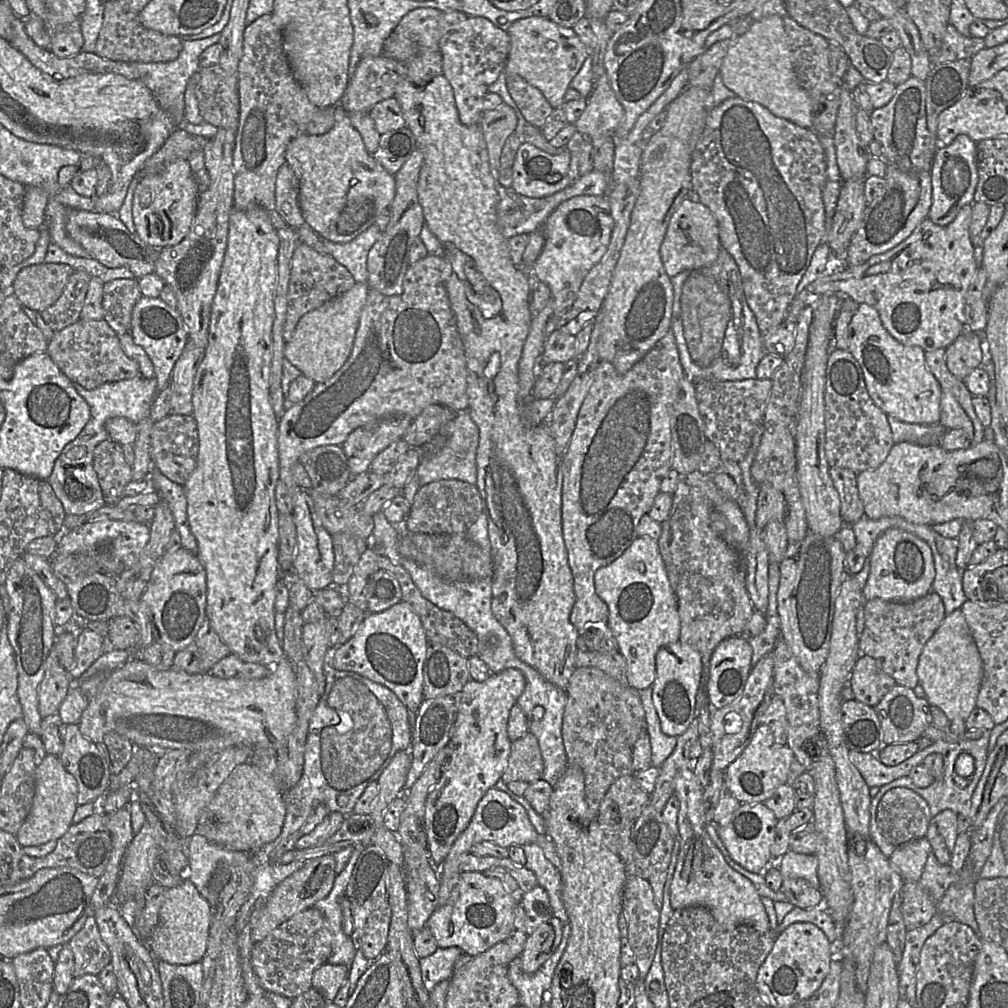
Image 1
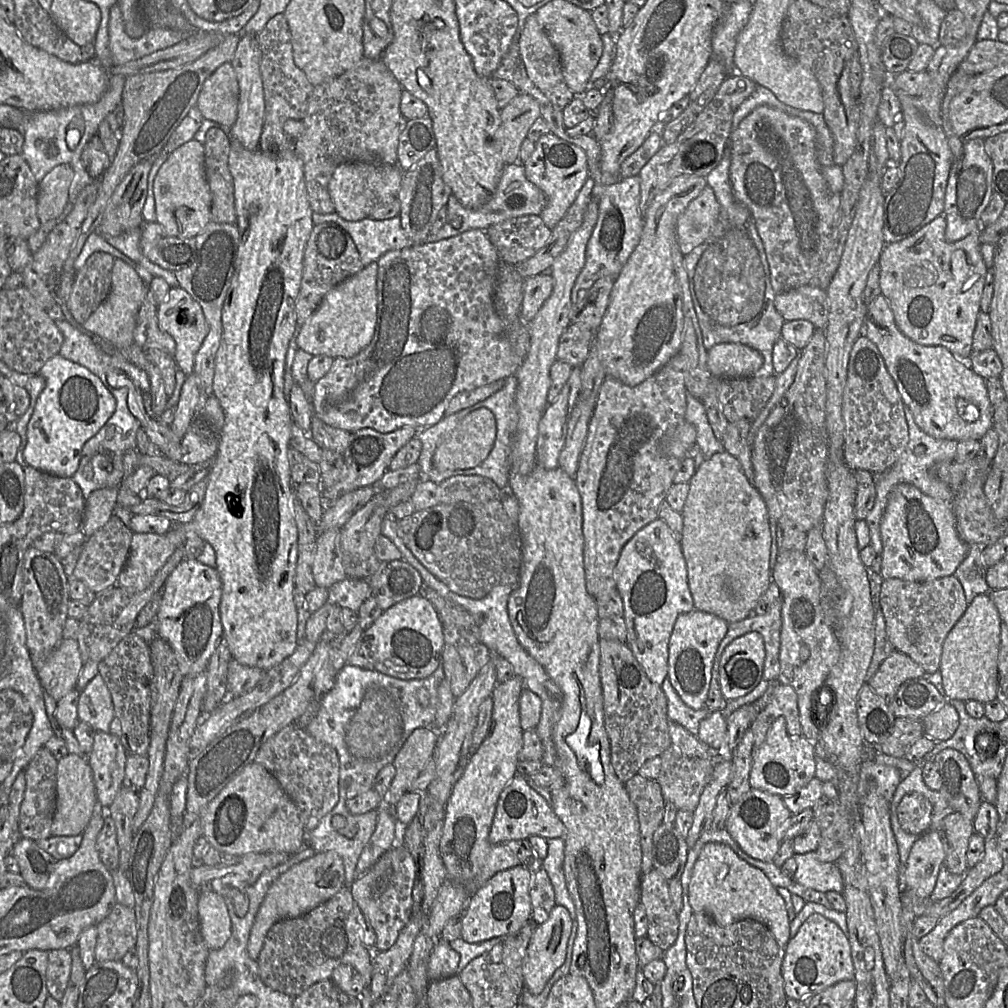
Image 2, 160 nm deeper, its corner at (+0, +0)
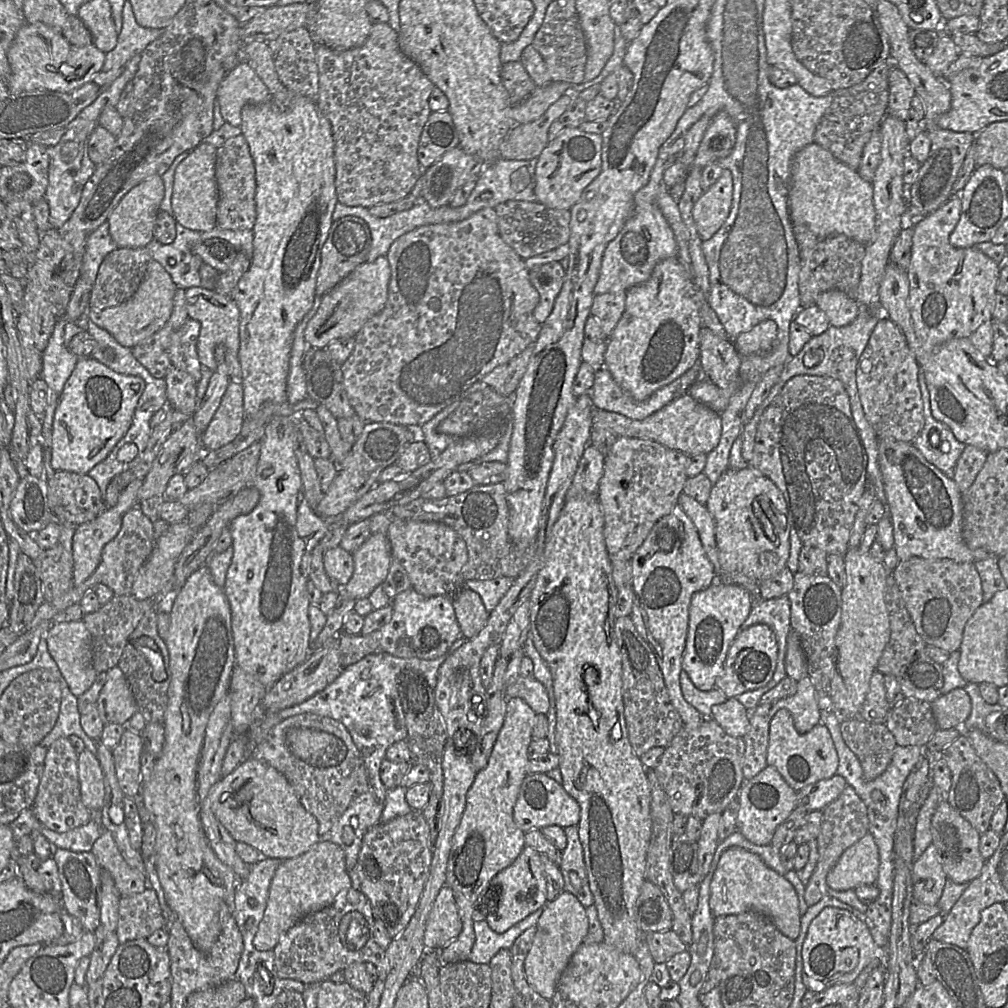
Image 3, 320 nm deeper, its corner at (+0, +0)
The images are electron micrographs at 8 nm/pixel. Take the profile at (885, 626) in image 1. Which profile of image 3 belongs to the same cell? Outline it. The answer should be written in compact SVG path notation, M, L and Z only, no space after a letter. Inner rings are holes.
M912 557L889 568L901 592L915 629L927 646L952 653L959 649L963 629L975 610L983 604L980 576L972 562Z

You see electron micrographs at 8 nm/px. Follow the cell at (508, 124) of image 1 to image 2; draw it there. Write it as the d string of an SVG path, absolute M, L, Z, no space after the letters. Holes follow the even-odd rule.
M520 93L500 110L498 138L504 164L517 163L520 149L533 123L541 118L541 105L531 95Z

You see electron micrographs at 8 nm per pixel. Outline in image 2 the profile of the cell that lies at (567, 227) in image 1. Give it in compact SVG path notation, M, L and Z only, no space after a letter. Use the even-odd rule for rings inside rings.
M542 105L541 118L546 122L549 133L580 146L585 151L589 177L594 181L592 198L598 201L599 206L597 223L586 247L585 264L572 288L572 299L575 303L598 279L602 277L615 278L620 273L639 243L644 225L644 214L640 211L640 180L638 175L621 179L613 184L603 184L600 169L600 142L592 135L568 136L563 125L562 110L556 110L552 105Z

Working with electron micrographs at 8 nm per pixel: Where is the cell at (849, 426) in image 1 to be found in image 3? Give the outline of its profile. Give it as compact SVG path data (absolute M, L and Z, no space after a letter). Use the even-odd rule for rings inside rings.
M882 318L875 326L857 365L856 382L866 420L873 427L878 439L893 438L913 442L924 424L923 400L918 376L920 366L908 346L905 335L889 318Z

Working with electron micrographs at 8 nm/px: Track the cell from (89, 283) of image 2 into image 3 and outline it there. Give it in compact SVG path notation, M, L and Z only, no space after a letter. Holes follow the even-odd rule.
M120 248L110 252L102 261L93 288L90 293L89 313L94 309L117 306L131 298L144 279L147 264L153 260L144 248Z

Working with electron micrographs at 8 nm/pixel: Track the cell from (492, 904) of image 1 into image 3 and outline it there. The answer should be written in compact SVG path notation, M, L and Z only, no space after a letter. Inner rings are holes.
M525 847L510 866L490 881L487 889L491 886L495 886L494 893L498 893L499 906L485 920L494 932L501 934L537 910L543 909L547 903L547 884L541 854L531 847Z

